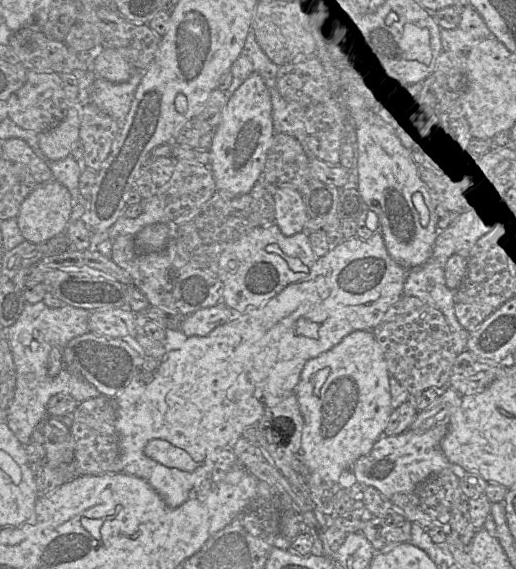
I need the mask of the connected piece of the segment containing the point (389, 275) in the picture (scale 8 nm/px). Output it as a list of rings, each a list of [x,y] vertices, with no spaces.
[[[380,231],[375,232],[366,240],[356,236],[344,239],[342,242],[334,244],[324,256],[319,257],[305,278],[289,284],[260,308],[244,313],[238,319],[216,327],[206,336],[190,336],[179,349],[168,351],[160,359],[160,365],[149,383],[139,387],[127,386],[114,398],[122,471],[147,481],[169,507],[176,508],[182,505],[190,498],[190,491],[194,487],[200,485],[204,480],[210,479],[210,472],[212,471],[211,451],[220,447],[231,448],[234,442],[242,437],[242,432],[247,426],[254,424],[268,409],[291,393],[295,393],[300,374],[308,360],[330,350],[353,331],[372,331],[382,321],[388,309],[404,295],[403,287],[408,270],[389,255]]]

